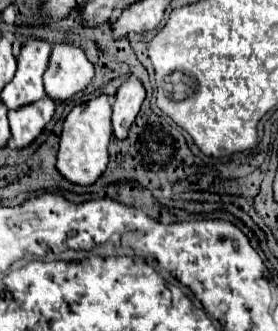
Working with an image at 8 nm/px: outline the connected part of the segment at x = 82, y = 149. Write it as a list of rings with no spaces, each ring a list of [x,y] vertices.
[[[106,93],[96,95],[94,99],[74,105],[74,109],[66,115],[60,135],[60,151],[58,151],[58,171],[72,183],[90,185],[94,183],[106,169],[108,163],[108,141],[112,137],[112,103]]]

